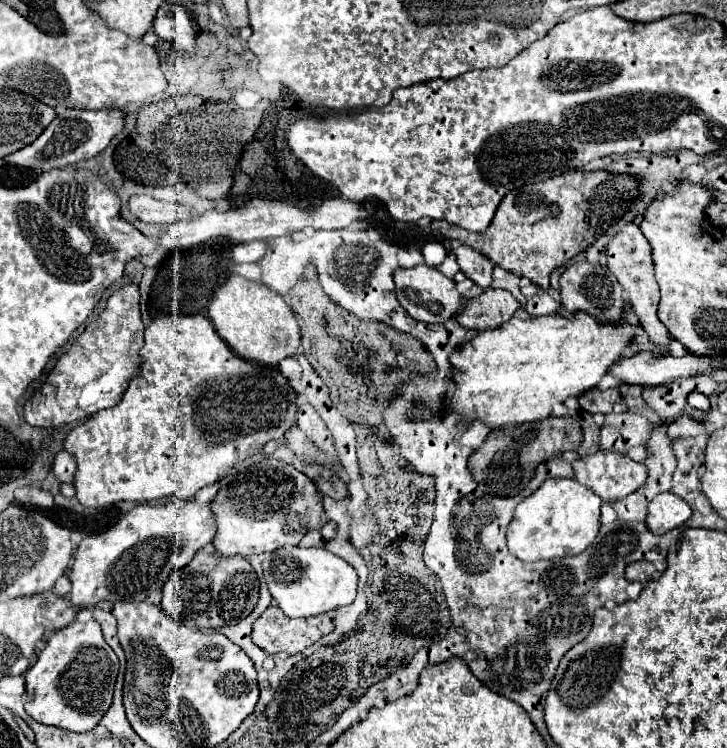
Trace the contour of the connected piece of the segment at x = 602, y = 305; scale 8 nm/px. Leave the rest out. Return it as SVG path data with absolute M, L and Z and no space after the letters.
M577 262L571 264L559 280L561 286L561 306L569 312L587 312L591 316L595 316L597 320L603 322L613 322L619 320L625 308L625 298L623 298L623 288L621 284L615 280L615 276L611 276L611 272L601 266L601 264L589 264L589 262Z

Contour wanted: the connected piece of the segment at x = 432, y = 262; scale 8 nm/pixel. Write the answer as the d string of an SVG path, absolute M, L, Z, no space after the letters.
M429 242L429 244L425 244L425 248L423 248L423 256L425 256L425 264L429 264L429 266L439 266L439 264L445 260L447 250L445 250L445 246L439 244L439 242Z

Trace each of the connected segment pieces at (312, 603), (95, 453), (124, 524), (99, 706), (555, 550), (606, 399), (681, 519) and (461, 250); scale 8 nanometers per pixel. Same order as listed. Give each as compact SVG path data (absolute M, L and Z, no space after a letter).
M279 548L263 558L263 574L277 606L289 618L317 616L355 600L357 572L327 548Z
M203 314L155 318L145 328L141 358L141 372L129 382L121 400L77 424L63 442L63 448L77 460L75 498L85 508L107 508L123 500L149 502L169 496L189 500L203 486L219 482L235 464L255 456L269 440L281 438L293 426L297 412L295 392L281 372L235 356L219 338L213 322Z
M189 500L181 506L169 502L163 506L135 506L133 510L129 510L113 528L109 528L103 534L89 534L77 548L75 556L73 556L73 568L71 568L71 592L67 594L67 598L81 608L87 606L95 606L101 600L109 600L109 602L139 602L145 600L153 590L163 588L163 584L167 582L167 578L171 576L173 570L183 568L185 564L189 564L195 556L197 550L201 550L203 546L207 546L209 542L213 542L215 538L215 514L211 514L211 502L207 504L199 504L195 500Z
M73 622L49 636L37 662L27 670L25 680L29 700L25 712L37 722L71 732L93 730L111 704L117 672L117 654L105 642L99 622Z
M551 478L515 508L507 530L507 546L523 562L577 556L599 534L599 508L601 500L591 488L583 488L583 484L571 478Z
M591 390L579 396L579 404L589 414L611 414L613 406L621 402L619 390Z
M661 492L649 504L649 514L645 522L653 534L665 534L671 528L683 526L691 518L691 514L693 510L683 498L675 496L673 492Z
M467 246L453 248L453 254L457 256L461 272L469 280L479 284L481 288L487 288L491 284L491 270L493 270L491 260L487 260L483 254L479 254L479 252L475 252L473 248L467 248Z

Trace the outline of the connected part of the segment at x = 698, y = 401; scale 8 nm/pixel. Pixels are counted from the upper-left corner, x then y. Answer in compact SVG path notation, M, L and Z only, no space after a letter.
M691 392L689 396L687 396L687 402L689 402L689 406L691 408L697 408L697 410L709 410L709 400L707 400L707 396L705 394L701 394L701 392Z

